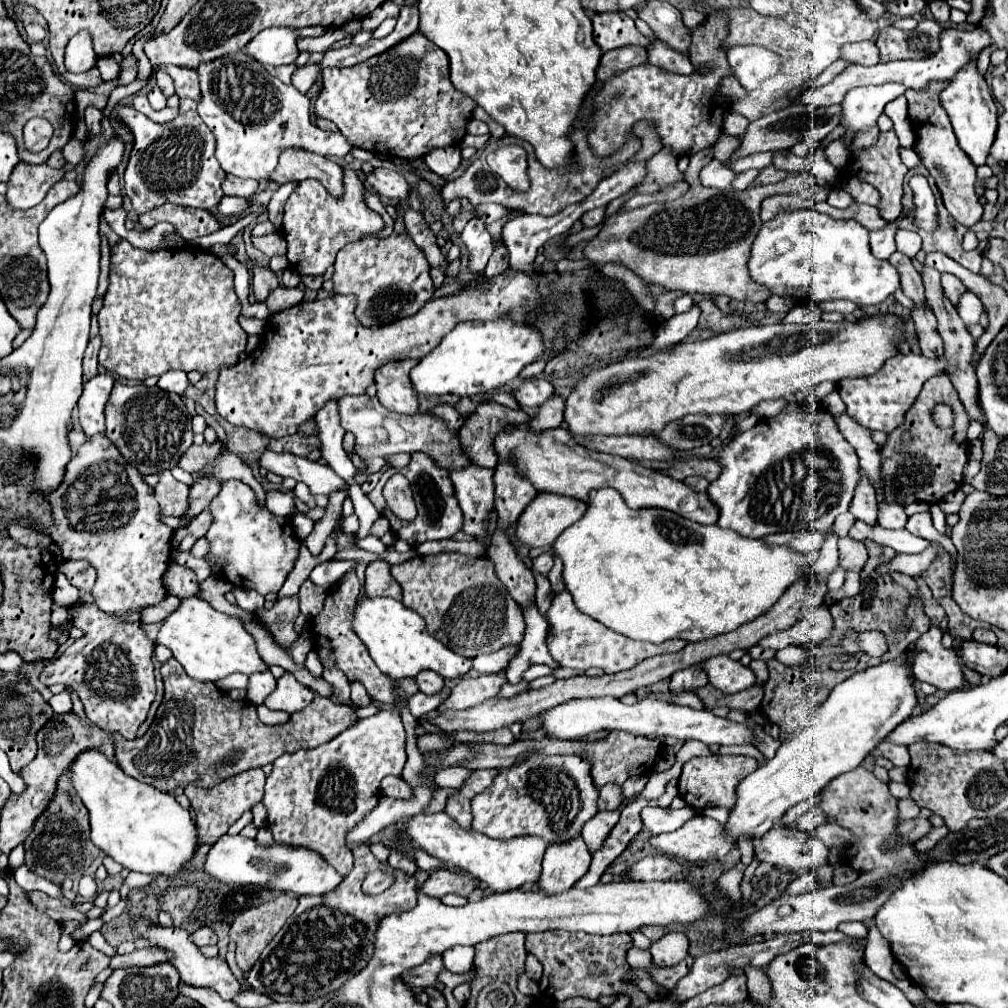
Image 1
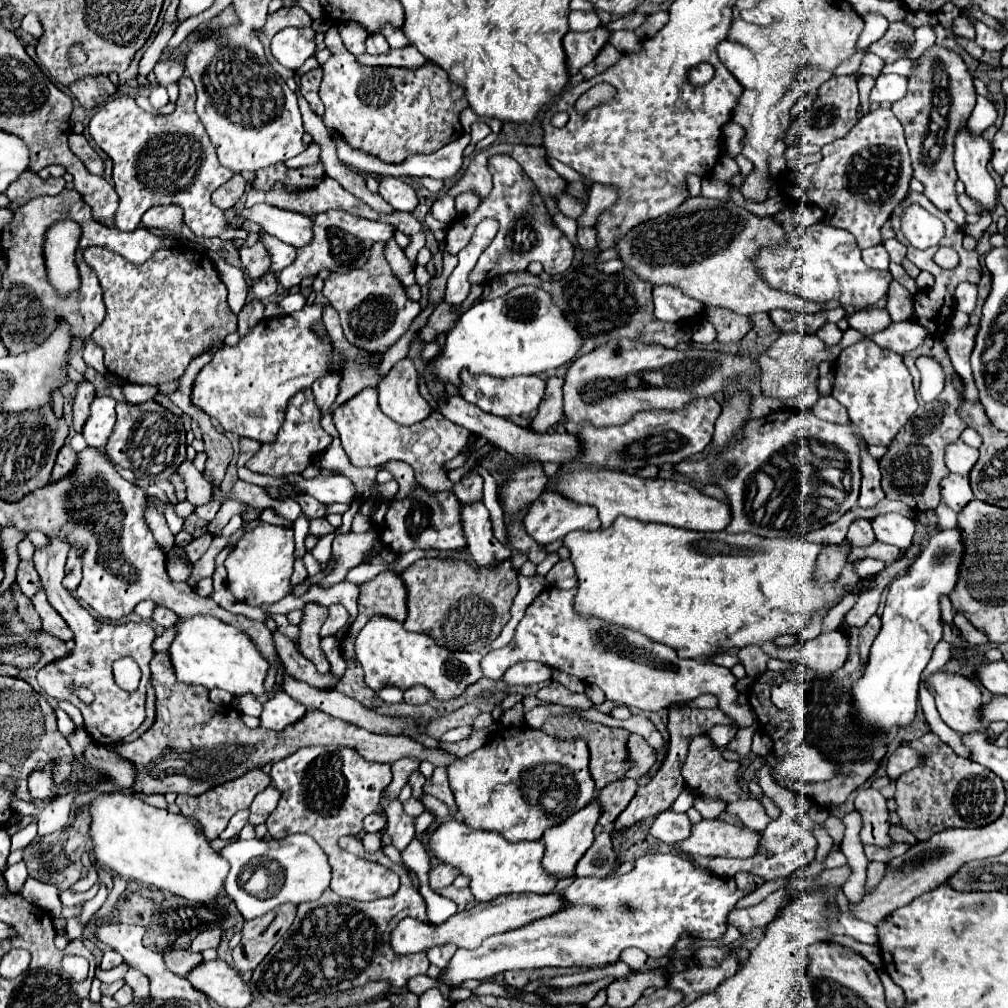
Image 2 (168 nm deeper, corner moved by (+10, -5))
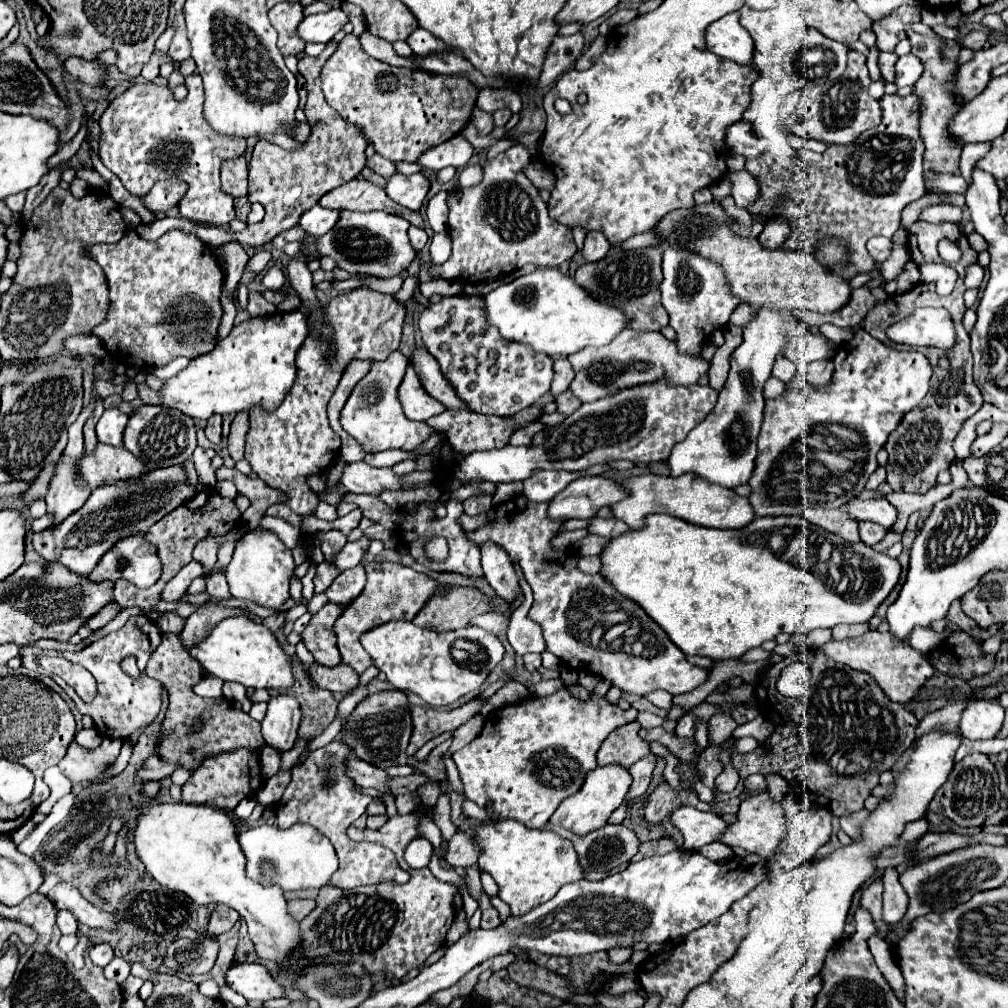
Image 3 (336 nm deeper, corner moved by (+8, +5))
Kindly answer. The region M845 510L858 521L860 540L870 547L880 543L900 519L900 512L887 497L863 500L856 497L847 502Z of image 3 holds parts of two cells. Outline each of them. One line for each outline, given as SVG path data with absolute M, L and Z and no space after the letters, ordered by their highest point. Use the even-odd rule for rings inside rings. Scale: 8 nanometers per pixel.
M856 497L847 502L845 510L855 520L879 524L889 532L890 528L895 526L895 522L900 519L900 512L887 500L887 497L863 500Z
M858 521L858 531L860 540L870 547L880 543L880 540L884 539L885 535L889 532L885 527L868 521Z

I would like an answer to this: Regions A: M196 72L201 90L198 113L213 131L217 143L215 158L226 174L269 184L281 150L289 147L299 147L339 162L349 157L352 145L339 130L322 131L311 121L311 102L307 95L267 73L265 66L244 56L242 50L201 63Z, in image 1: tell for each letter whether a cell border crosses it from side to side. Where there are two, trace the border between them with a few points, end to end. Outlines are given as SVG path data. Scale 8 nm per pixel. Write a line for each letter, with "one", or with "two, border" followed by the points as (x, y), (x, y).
A: one

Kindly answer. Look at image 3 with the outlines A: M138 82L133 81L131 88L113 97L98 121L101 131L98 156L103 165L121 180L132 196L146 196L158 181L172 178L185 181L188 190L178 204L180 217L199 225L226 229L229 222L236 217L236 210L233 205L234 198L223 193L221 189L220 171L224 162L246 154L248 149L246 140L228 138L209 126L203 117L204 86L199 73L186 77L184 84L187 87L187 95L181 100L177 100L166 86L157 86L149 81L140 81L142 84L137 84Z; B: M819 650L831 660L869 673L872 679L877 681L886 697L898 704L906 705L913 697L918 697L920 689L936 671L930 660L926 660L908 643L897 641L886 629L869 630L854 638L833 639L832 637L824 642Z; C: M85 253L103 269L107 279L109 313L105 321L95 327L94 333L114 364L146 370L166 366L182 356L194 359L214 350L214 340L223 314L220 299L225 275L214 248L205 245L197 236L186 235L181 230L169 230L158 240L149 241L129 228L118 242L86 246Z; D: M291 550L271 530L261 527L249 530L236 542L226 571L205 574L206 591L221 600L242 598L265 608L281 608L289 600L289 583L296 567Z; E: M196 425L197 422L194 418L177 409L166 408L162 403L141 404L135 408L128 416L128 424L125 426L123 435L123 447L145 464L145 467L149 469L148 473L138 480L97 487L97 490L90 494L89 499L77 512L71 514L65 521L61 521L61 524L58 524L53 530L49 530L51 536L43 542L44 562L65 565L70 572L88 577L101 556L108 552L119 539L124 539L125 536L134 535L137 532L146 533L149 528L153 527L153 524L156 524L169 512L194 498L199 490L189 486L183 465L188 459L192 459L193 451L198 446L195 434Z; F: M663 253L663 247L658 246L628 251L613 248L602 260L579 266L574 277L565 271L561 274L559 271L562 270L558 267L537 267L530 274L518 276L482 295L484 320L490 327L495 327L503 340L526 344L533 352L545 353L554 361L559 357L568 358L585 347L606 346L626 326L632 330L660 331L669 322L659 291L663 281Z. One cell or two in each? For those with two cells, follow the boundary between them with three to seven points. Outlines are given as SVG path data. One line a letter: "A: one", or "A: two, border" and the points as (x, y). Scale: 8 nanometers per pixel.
A: one
B: one
C: one
D: two, border (224, 572), (229, 592), (234, 597)
E: two, border (182, 465), (158, 466), (149, 470)
F: two, border (574, 277), (573, 280), (591, 296), (603, 303), (615, 306), (627, 318), (627, 325)

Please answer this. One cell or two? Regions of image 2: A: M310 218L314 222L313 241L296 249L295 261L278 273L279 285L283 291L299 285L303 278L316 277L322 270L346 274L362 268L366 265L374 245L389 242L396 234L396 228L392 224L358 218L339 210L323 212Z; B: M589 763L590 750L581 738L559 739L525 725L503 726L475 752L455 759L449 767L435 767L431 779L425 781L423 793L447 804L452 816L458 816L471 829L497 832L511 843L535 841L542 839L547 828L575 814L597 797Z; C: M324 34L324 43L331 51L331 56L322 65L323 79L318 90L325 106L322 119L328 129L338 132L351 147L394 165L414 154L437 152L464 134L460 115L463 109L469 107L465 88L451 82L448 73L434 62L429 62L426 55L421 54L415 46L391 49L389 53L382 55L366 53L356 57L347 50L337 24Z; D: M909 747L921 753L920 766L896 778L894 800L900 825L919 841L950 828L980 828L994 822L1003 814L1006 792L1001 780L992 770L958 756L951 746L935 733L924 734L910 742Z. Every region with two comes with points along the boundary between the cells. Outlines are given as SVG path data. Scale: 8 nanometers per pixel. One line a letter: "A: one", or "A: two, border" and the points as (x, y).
A: one
B: two, border (446, 767), (448, 786), (458, 815)
C: two, border (358, 57), (357, 59), (366, 65), (392, 66), (412, 70), (429, 63)
D: one

